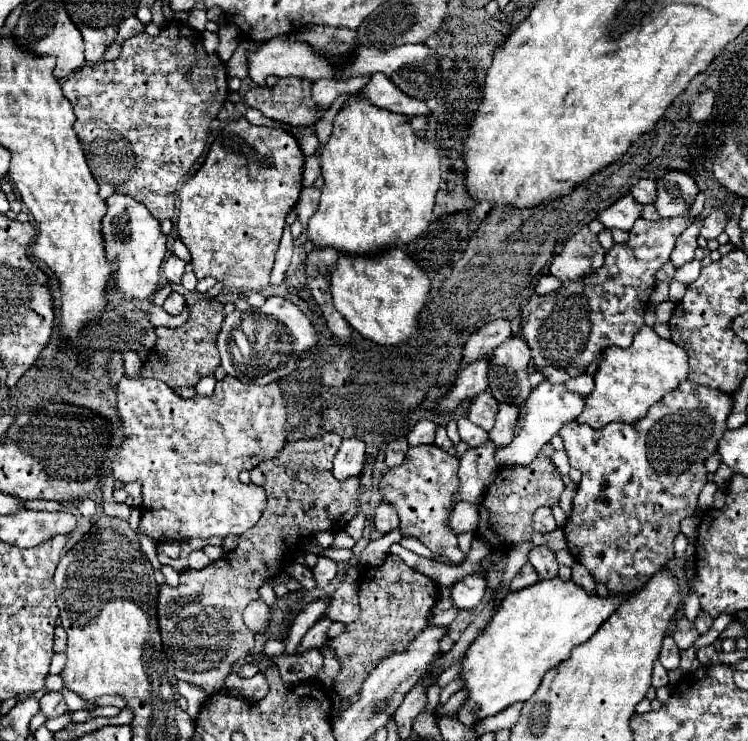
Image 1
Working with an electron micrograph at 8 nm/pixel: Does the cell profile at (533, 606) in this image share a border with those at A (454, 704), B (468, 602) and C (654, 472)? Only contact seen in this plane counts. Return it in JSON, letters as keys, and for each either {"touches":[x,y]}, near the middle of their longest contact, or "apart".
{"A":{"touches":[465,699]},"B":"apart","C":{"touches":[619,594]}}

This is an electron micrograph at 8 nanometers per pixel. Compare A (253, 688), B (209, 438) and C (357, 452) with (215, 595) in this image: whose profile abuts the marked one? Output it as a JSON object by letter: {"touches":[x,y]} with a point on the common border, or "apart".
{"A":{"touches":[225,680]},"B":{"touches":[261,512]},"C":{"touches":[332,467]}}

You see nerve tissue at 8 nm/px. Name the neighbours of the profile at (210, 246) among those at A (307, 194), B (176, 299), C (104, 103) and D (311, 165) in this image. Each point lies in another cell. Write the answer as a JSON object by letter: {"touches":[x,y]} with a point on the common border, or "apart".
{"A":{"touches":[298,197]},"B":"apart","C":{"touches":[177,201]},"D":{"touches":[302,172]}}

